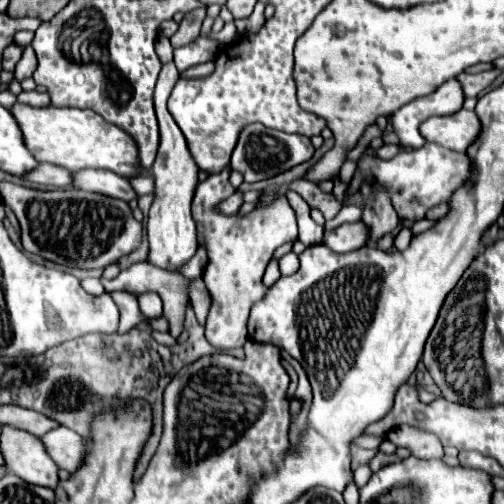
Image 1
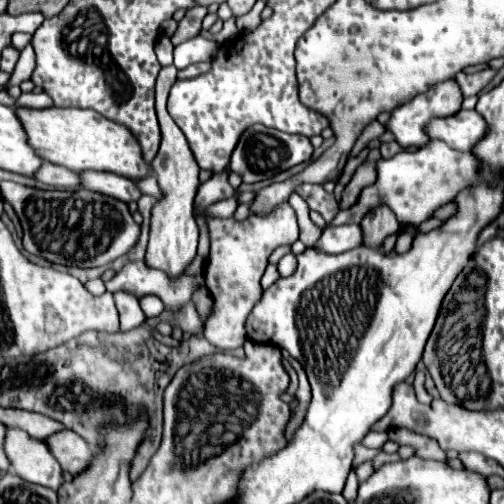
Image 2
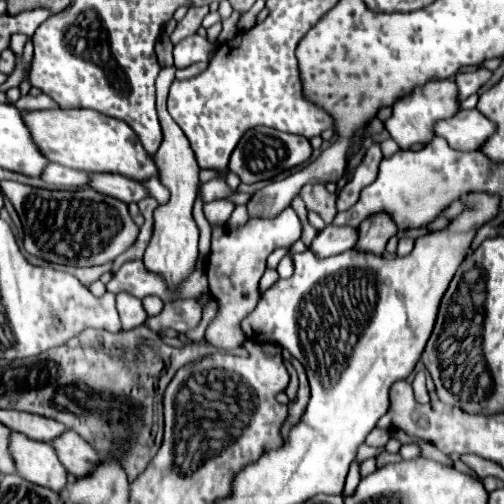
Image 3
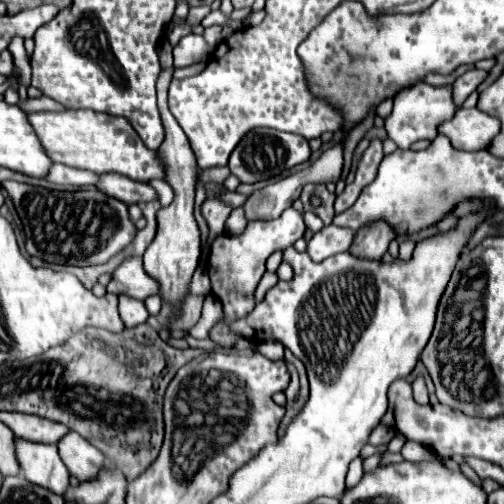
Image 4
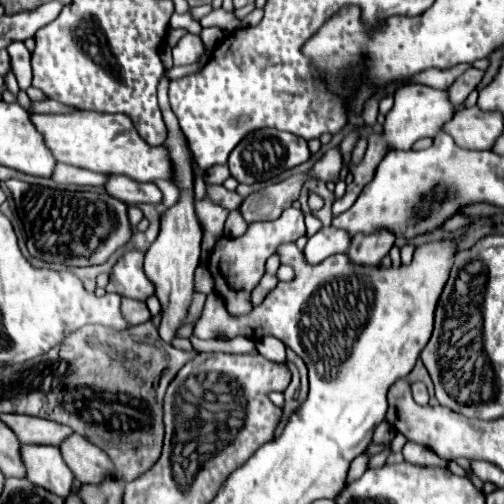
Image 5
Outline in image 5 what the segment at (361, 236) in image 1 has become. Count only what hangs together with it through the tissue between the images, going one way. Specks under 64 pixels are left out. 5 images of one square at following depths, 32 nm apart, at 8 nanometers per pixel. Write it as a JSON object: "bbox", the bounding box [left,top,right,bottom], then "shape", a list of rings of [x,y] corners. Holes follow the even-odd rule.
{"bbox":[302,226,350,264],"shape":[[[330,226],[330,228],[322,228],[320,232],[316,232],[304,246],[302,254],[308,264],[320,264],[332,254],[346,252],[348,246],[350,246],[348,234]]]}

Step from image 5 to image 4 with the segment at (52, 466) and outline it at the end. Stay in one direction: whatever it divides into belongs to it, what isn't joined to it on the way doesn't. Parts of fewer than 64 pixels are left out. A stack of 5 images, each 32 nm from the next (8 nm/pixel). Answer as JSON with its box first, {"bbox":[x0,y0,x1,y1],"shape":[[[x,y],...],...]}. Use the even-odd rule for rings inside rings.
{"bbox":[16,440,70,496],"shape":[[[16,440],[16,456],[20,456],[20,466],[24,468],[22,476],[28,482],[48,488],[60,496],[66,494],[70,486],[70,472],[60,460],[56,446]]]}

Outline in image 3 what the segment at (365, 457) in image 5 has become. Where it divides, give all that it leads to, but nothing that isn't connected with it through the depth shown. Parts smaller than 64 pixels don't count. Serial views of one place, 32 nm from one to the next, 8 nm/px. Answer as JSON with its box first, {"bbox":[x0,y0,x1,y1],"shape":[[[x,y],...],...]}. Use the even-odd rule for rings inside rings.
{"bbox":[343,461,361,496],"shape":[[[353,461],[346,477],[343,496],[350,496],[354,493],[354,490],[357,488],[361,480],[359,473],[359,464],[357,464],[357,461]]]}

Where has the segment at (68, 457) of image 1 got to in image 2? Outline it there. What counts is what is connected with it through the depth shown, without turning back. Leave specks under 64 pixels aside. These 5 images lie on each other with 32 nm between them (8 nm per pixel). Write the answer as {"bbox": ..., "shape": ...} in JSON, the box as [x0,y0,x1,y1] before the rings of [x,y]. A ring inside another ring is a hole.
{"bbox":[46,430,96,476],"shape":[[[72,430],[58,432],[56,436],[52,436],[52,440],[46,440],[46,444],[50,444],[52,454],[60,462],[60,466],[74,476],[82,474],[96,456],[94,450],[86,444],[86,440],[82,440]]]}

